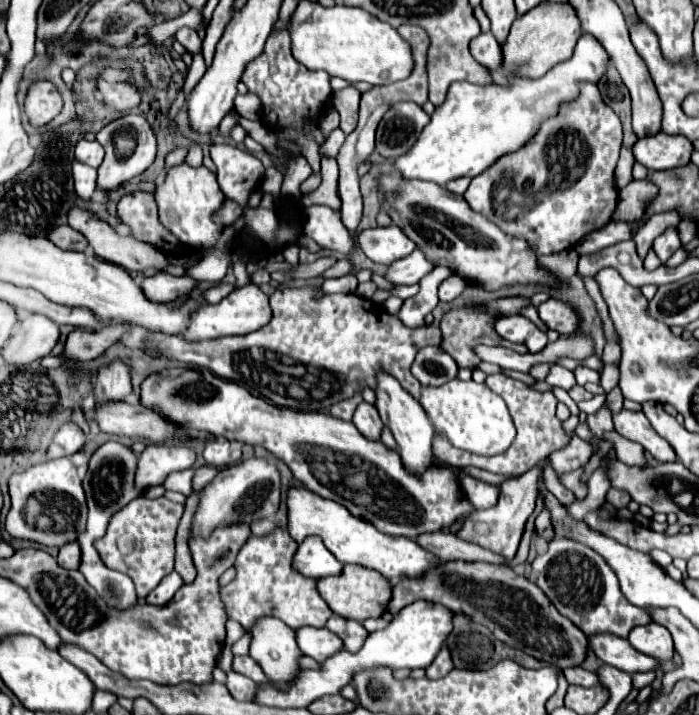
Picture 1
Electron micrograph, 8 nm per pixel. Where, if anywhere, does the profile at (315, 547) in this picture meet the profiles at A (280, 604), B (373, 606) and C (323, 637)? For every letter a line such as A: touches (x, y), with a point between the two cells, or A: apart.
A: touches (296, 569)
B: touches (331, 575)
C: apart

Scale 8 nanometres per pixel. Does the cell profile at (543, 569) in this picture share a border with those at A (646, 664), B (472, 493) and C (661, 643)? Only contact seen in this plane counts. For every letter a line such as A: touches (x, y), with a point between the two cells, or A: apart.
A: touches (609, 633)
B: apart
C: touches (637, 626)

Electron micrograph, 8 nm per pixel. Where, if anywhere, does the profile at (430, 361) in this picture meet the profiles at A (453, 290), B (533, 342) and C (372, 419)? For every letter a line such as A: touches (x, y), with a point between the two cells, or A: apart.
A: apart
B: apart
C: apart

